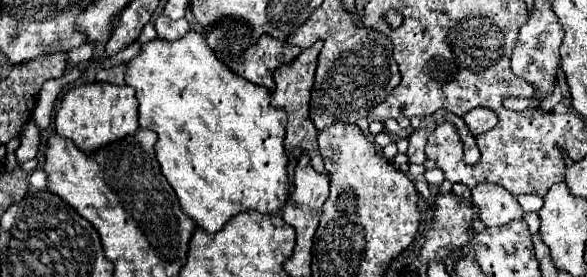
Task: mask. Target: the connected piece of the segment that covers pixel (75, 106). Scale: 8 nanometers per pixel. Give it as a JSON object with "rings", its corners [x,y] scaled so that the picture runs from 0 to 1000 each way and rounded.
{"rings":[[[141,303],[118,325],[94,412],[94,477],[107,498],[118,498],[145,556],[165,549],[175,527],[186,527],[206,498],[230,484],[233,448],[233,354],[220,310],[193,303]]]}

